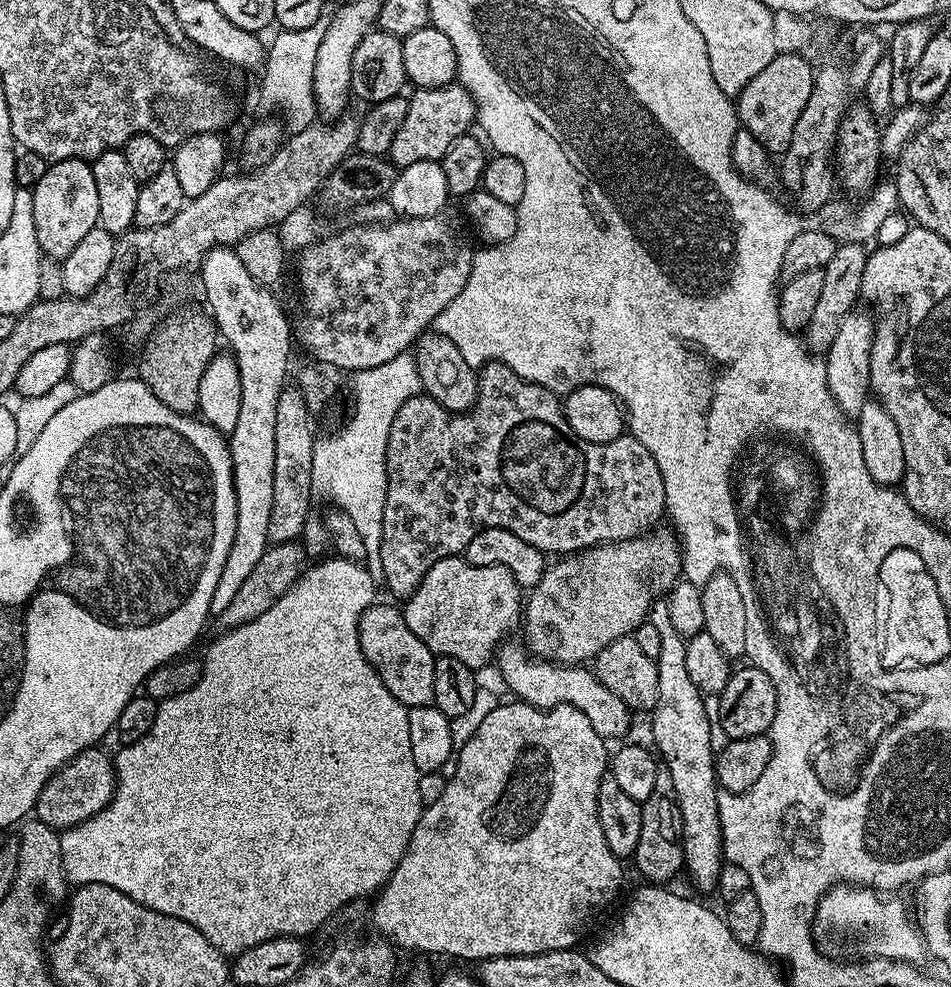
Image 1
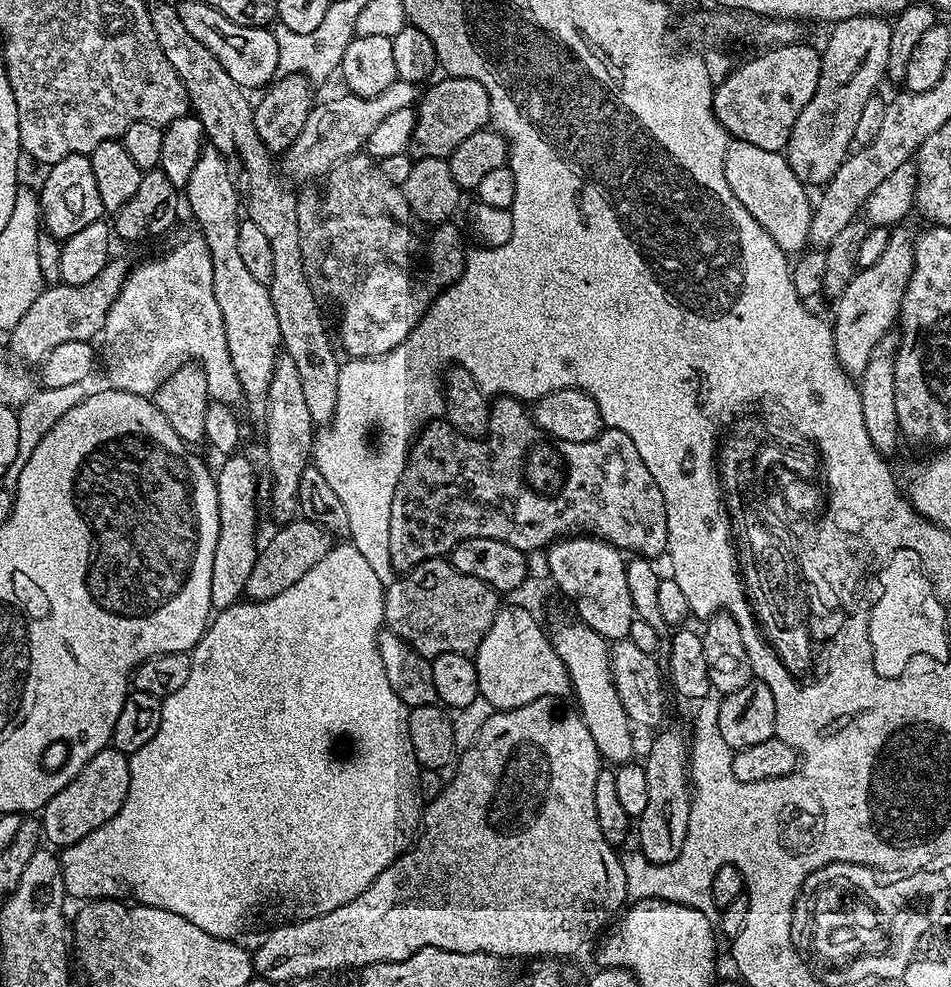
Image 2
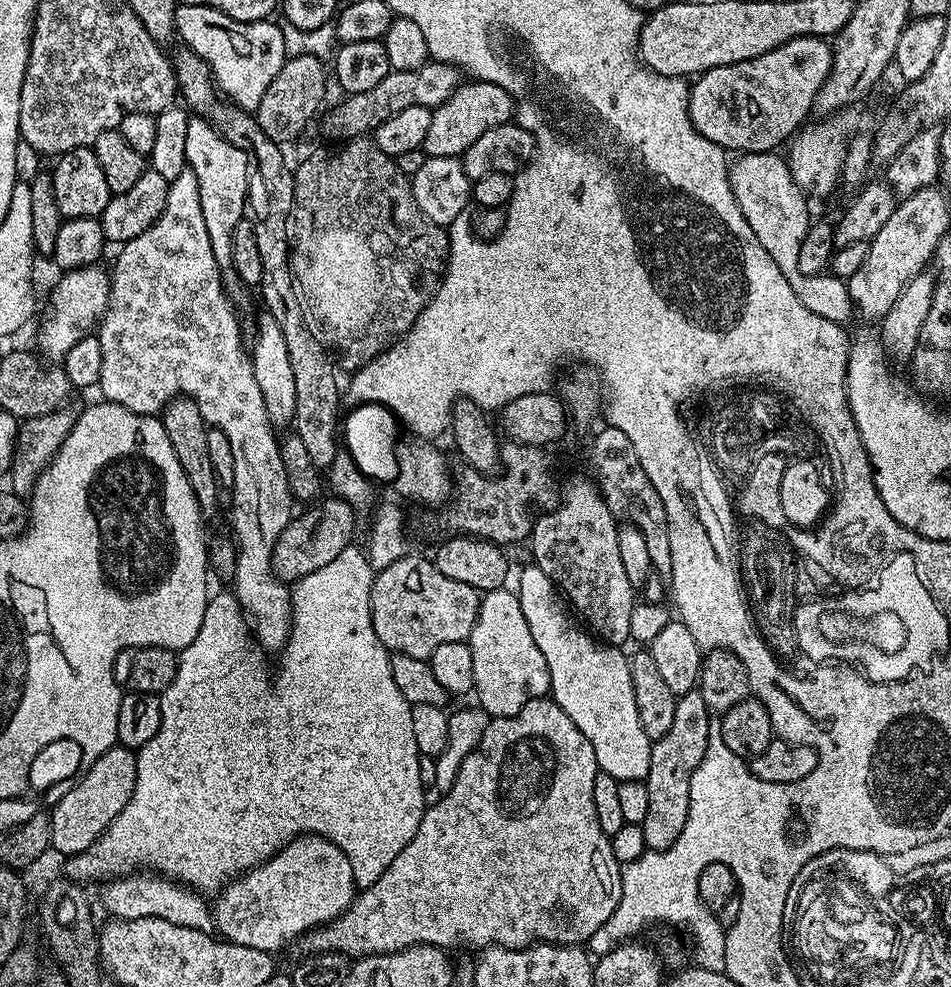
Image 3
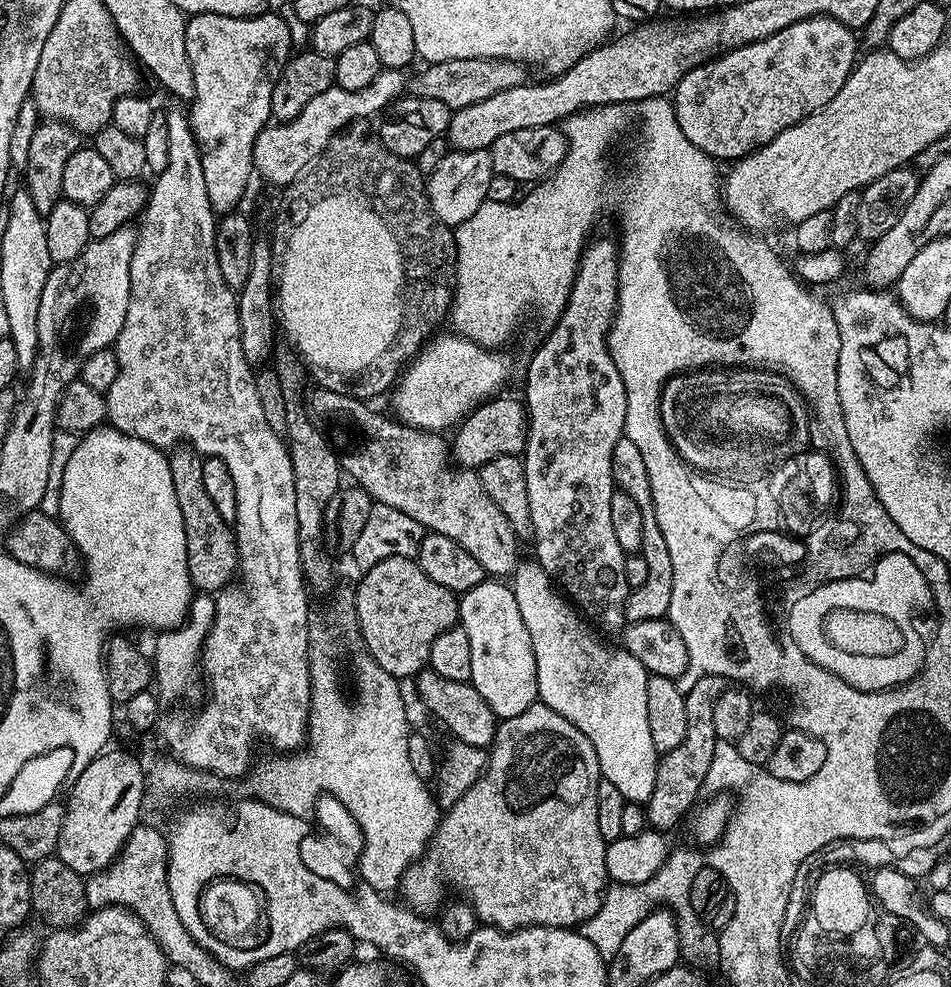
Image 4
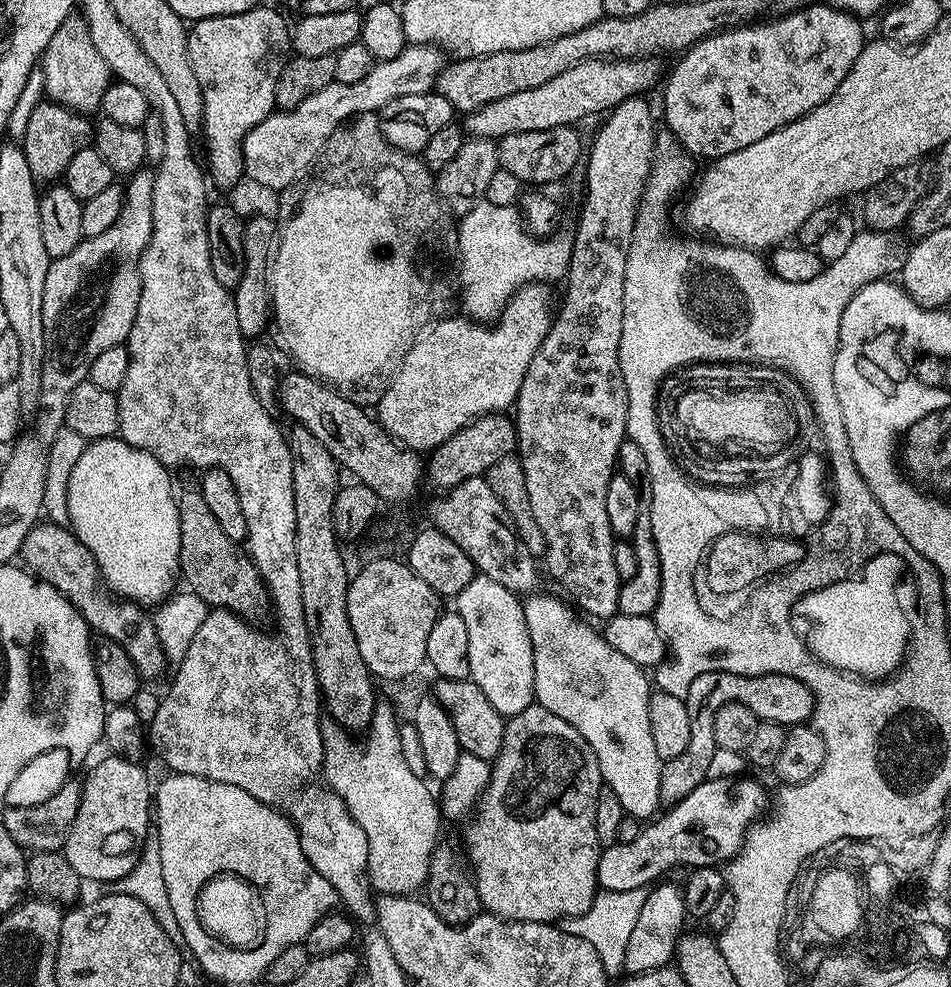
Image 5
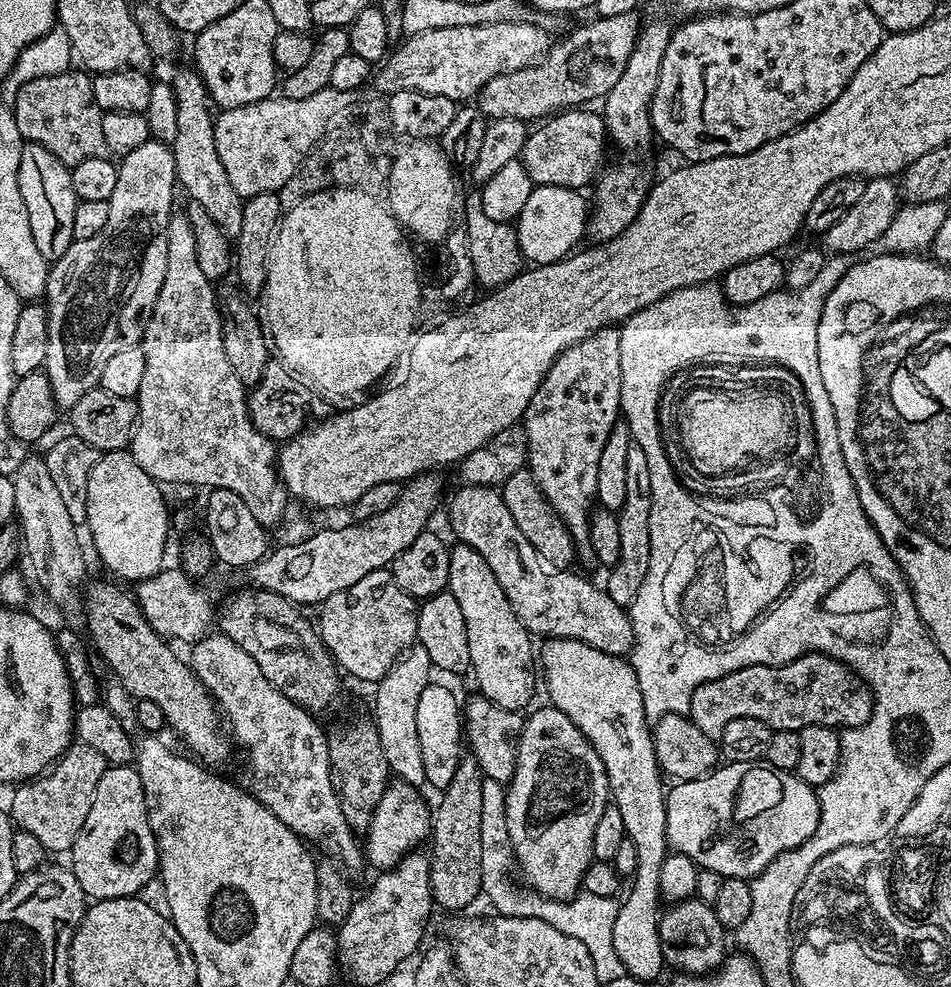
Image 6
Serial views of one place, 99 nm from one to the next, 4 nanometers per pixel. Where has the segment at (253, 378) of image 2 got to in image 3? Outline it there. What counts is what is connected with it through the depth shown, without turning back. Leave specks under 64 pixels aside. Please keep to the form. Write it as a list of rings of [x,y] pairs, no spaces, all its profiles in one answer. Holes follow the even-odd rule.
[[[193,115],[186,126],[186,166],[194,174],[194,178],[198,180],[198,202],[202,202],[202,218],[206,218],[206,234],[210,234],[210,250],[214,250],[214,262],[218,262],[218,266],[220,267],[220,278],[224,281],[224,290],[233,301],[239,302],[243,298],[246,288],[245,285],[240,283],[236,271],[232,269],[234,266],[234,229],[238,226],[240,220],[245,219],[246,209],[248,207],[248,155],[242,150],[238,150],[238,146],[226,142],[223,134],[213,124],[208,123],[204,117]]]

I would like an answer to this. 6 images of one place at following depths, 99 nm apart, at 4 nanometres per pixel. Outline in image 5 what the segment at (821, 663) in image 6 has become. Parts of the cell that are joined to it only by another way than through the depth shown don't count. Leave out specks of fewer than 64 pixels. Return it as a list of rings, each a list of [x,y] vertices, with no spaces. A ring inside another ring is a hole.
[[[707,672],[706,674],[698,674],[698,678],[694,678],[694,682],[690,682],[688,687],[688,695],[686,703],[688,713],[690,714],[690,746],[674,760],[665,760],[660,766],[660,798],[665,805],[671,806],[677,804],[679,800],[684,798],[686,794],[690,794],[705,780],[709,779],[712,768],[712,759],[718,755],[716,739],[714,738],[714,703],[712,704],[712,695],[719,688],[740,688],[745,684],[748,688],[760,688],[760,708],[758,707],[758,715],[761,721],[769,724],[783,724],[785,726],[795,726],[803,724],[813,719],[816,711],[816,695],[812,692],[811,687],[807,683],[803,684],[800,676],[783,676],[777,672],[767,672],[765,676],[735,676],[732,672]]]

